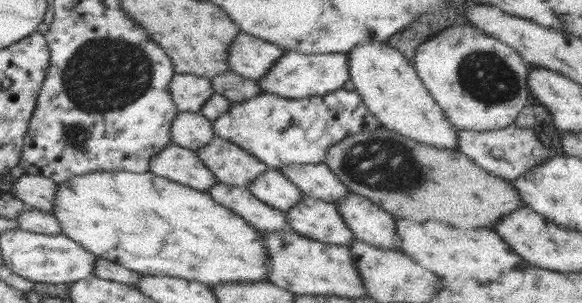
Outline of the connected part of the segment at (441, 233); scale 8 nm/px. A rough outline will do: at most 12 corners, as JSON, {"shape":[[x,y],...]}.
{"shape":[[397,218],[401,251],[443,277],[525,262],[495,230]]}

